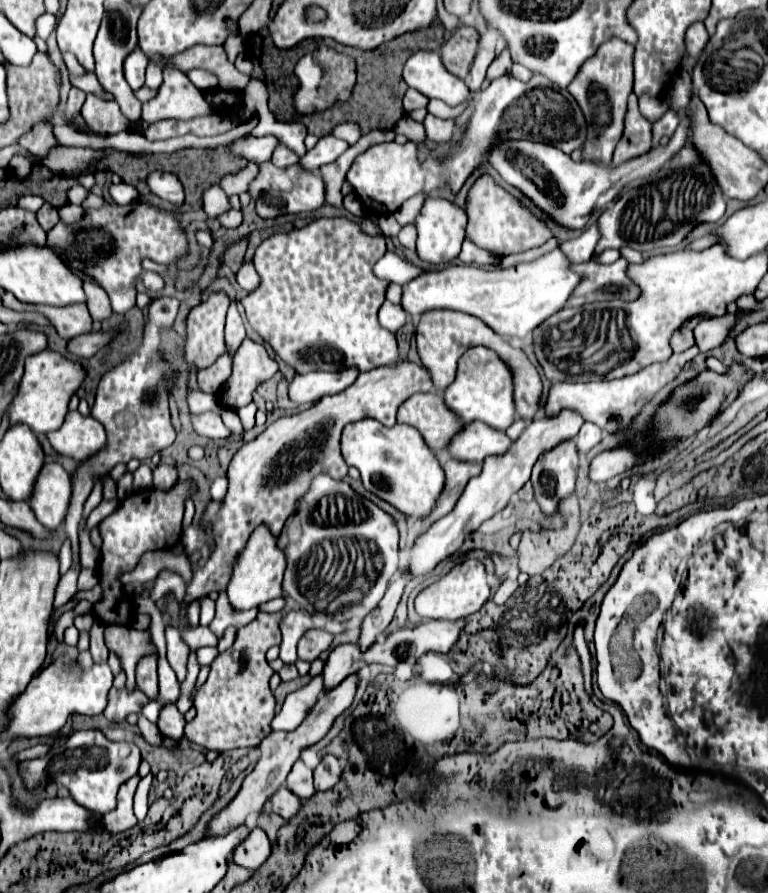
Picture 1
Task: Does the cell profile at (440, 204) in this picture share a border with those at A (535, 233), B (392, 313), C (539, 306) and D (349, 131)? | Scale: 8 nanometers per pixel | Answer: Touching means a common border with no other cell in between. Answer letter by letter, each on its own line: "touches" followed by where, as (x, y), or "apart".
A: touches (466, 223)
B: apart
C: touches (444, 265)
D: apart

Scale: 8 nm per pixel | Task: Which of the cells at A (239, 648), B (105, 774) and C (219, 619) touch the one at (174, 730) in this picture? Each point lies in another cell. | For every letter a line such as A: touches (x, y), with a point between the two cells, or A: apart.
A: touches (183, 728)
B: apart
C: apart

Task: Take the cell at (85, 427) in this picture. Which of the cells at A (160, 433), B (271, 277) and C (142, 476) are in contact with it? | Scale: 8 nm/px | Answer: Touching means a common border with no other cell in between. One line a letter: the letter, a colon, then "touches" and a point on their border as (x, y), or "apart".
A: touches (106, 437)
B: apart
C: apart

